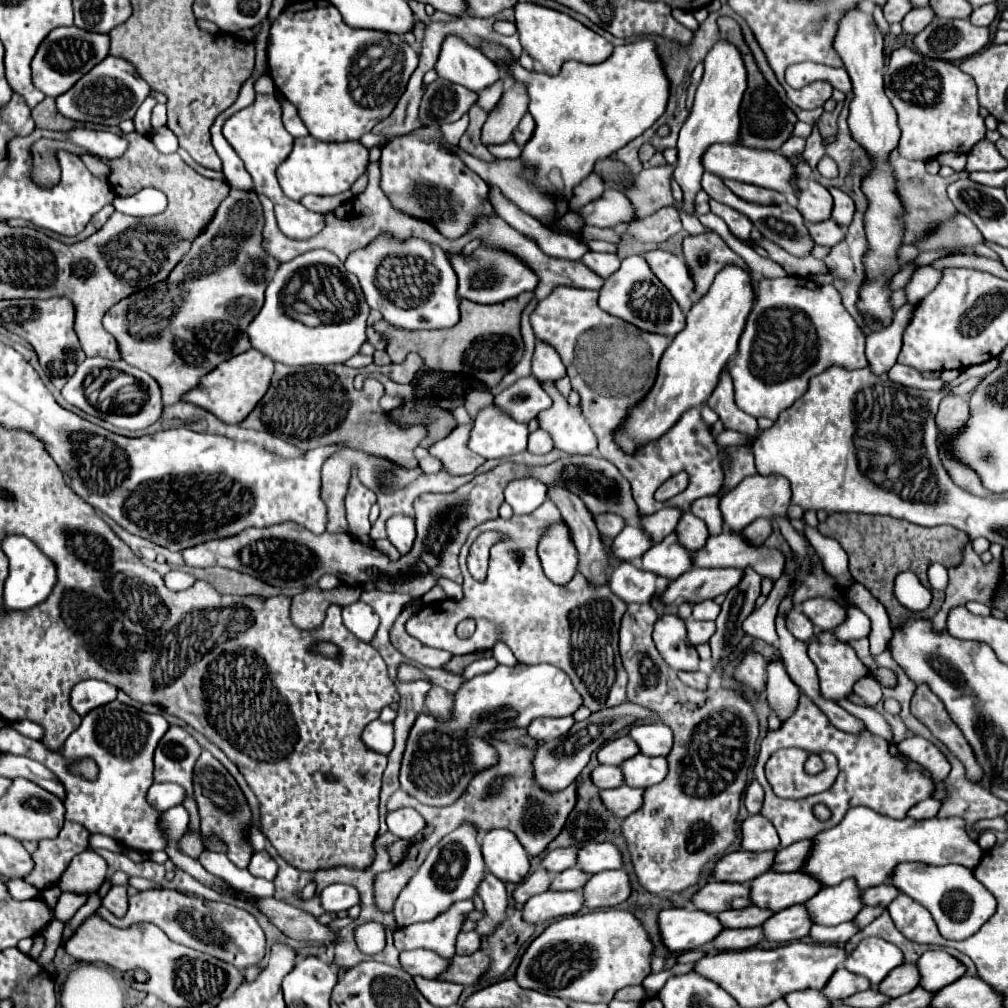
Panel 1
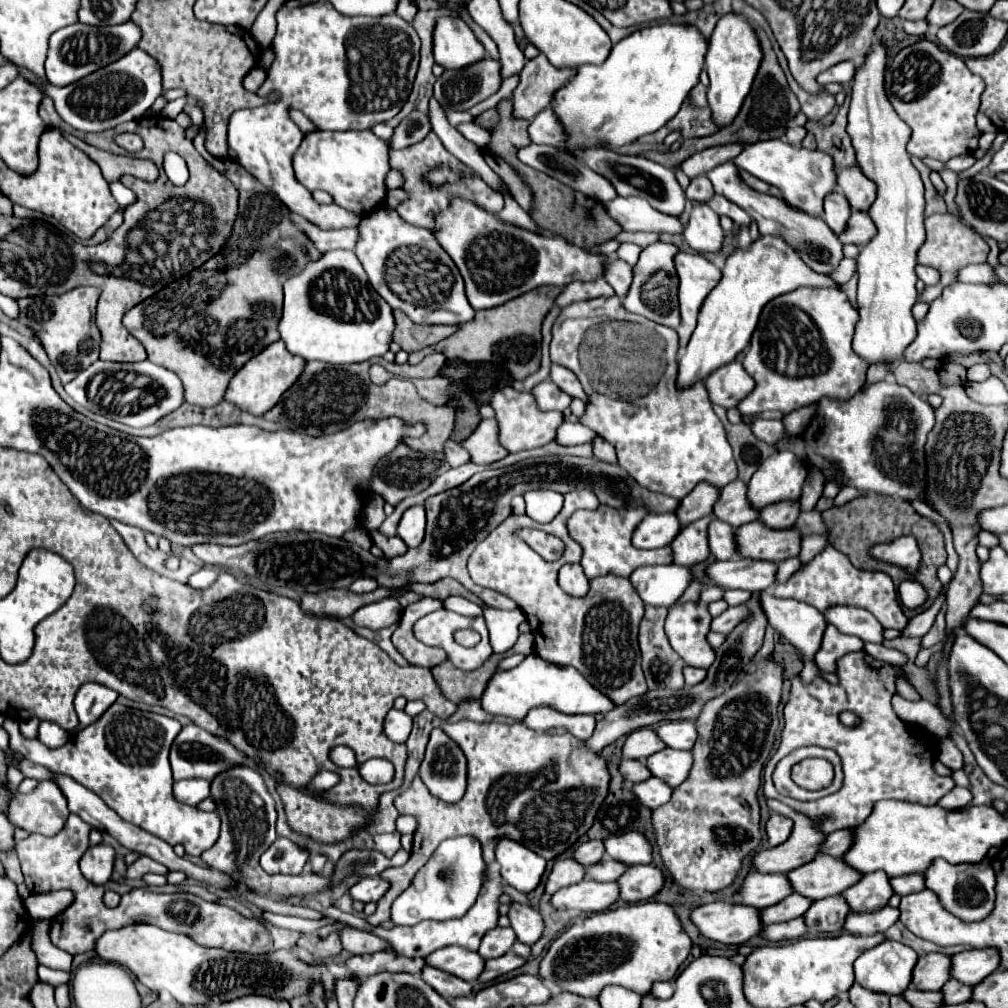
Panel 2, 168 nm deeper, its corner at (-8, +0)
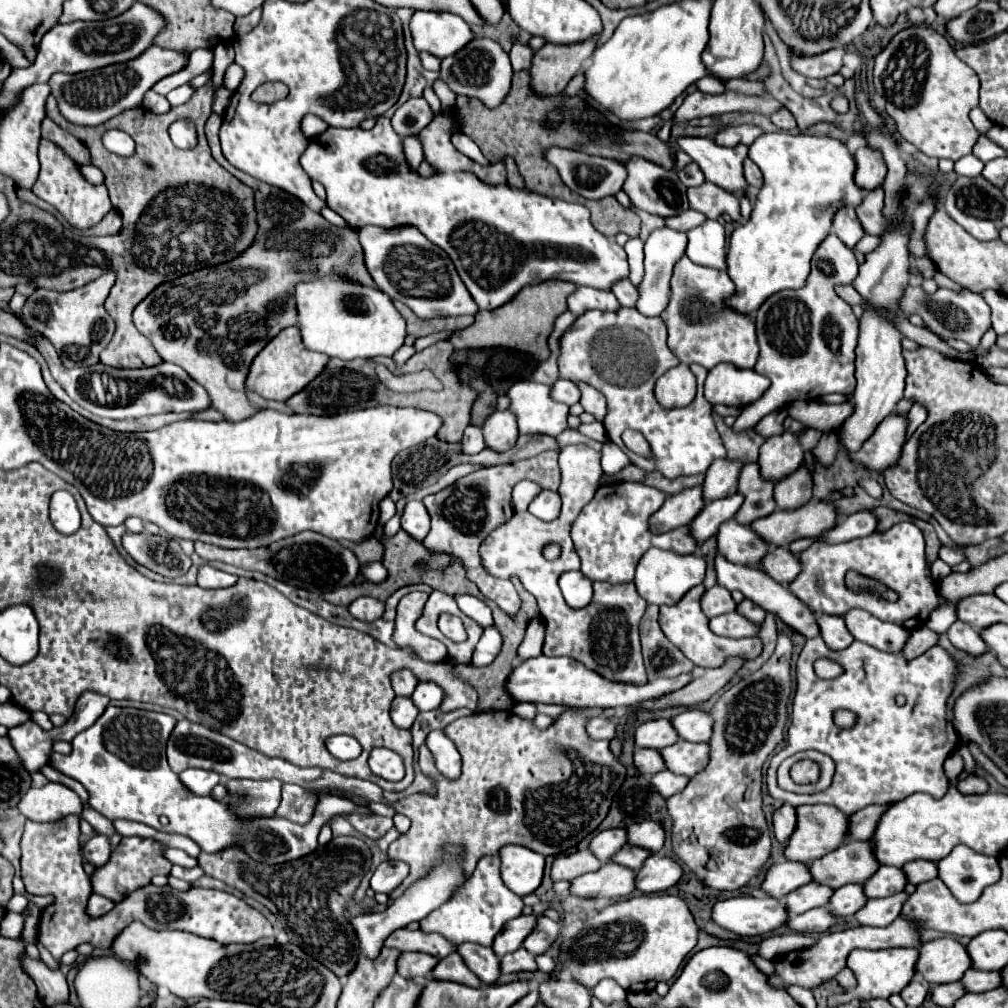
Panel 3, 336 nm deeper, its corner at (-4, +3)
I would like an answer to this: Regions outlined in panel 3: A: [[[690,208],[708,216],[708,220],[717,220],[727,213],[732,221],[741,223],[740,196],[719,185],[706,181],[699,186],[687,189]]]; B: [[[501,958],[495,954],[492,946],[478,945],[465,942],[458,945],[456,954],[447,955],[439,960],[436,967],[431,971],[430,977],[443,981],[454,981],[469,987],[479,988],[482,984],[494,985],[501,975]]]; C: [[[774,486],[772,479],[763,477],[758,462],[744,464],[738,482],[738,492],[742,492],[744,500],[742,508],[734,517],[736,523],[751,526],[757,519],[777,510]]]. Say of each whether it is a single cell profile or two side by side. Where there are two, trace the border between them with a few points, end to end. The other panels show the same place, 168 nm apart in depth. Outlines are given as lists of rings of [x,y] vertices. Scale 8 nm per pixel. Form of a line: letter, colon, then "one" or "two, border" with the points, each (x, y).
A: one
B: two, border (456, 953), (458, 952), (462, 956), (464, 962), (482, 983)
C: one

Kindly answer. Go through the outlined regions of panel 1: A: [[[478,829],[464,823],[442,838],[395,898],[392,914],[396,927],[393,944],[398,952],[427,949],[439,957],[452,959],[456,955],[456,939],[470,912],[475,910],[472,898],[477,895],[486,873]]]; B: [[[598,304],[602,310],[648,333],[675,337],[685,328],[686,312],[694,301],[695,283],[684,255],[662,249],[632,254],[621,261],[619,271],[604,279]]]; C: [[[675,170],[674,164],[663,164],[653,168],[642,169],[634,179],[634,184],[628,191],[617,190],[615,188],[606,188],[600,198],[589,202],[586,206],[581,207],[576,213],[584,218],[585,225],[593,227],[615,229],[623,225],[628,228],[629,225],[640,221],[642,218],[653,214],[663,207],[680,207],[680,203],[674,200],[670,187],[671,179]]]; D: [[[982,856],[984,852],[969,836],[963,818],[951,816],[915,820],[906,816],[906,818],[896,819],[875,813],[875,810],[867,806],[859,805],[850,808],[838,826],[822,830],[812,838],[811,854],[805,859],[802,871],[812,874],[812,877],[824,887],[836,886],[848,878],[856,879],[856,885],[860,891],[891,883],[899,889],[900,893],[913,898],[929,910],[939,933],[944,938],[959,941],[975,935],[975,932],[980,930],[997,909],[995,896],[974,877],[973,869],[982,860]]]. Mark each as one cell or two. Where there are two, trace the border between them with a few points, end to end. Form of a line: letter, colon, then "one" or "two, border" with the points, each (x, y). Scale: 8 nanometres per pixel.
A: two, border (471, 899), (457, 901), (428, 921), (419, 921), (395, 928)
B: two, border (645, 254), (646, 262), (654, 275), (685, 313)
C: two, border (625, 192), (626, 197), (635, 208), (637, 219)
D: two, border (972, 870), (959, 863), (931, 865), (920, 861), (906, 861), (894, 868), (890, 882)

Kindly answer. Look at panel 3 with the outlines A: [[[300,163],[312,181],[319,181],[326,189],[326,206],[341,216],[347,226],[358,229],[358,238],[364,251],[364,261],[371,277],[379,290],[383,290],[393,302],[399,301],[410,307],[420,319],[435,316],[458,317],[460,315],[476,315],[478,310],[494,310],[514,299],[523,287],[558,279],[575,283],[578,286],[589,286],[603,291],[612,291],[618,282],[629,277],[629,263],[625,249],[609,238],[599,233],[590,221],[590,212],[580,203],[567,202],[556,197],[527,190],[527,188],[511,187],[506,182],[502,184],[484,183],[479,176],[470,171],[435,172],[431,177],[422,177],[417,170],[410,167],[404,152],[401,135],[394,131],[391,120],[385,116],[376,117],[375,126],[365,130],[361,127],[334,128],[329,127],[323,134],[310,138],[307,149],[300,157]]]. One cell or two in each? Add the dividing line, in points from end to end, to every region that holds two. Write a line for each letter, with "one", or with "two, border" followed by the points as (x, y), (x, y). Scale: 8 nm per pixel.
A: two, border (358, 230), (368, 224), (386, 228), (415, 226), (449, 257), (478, 309)

